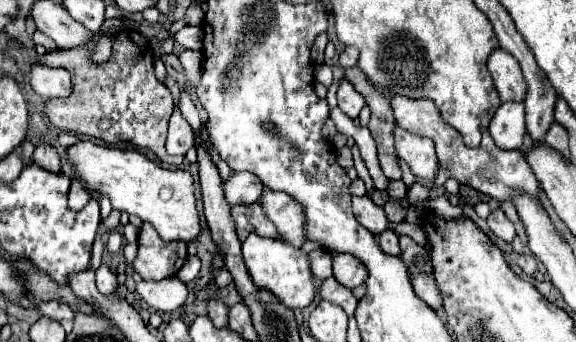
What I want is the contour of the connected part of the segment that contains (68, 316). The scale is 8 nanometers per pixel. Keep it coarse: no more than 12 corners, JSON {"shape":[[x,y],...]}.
{"shape":[[55,300],[41,302],[39,310],[53,320],[73,320],[75,312]]}

